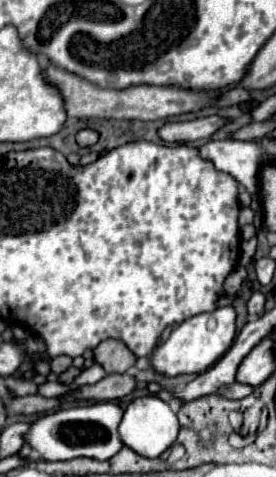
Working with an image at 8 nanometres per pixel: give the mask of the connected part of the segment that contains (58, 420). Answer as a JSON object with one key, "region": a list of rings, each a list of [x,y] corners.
{"region":[[[97,402],[91,406],[57,410],[31,422],[29,432],[25,434],[25,444],[37,450],[43,460],[71,460],[77,456],[109,460],[123,448],[121,438],[117,436],[117,424],[121,424],[121,416],[123,408],[115,402]]]}

